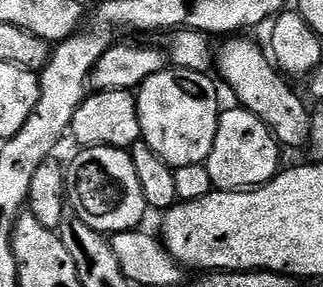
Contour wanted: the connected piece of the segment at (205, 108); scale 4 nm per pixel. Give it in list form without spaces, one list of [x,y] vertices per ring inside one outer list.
[[[167,68],[156,76],[148,76],[148,80],[144,80],[144,84],[136,91],[142,129],[141,141],[147,142],[152,152],[156,152],[156,156],[163,158],[169,166],[177,168],[188,164],[203,164],[212,152],[212,144],[218,131],[220,105],[218,106],[218,90],[210,77],[209,73]]]

